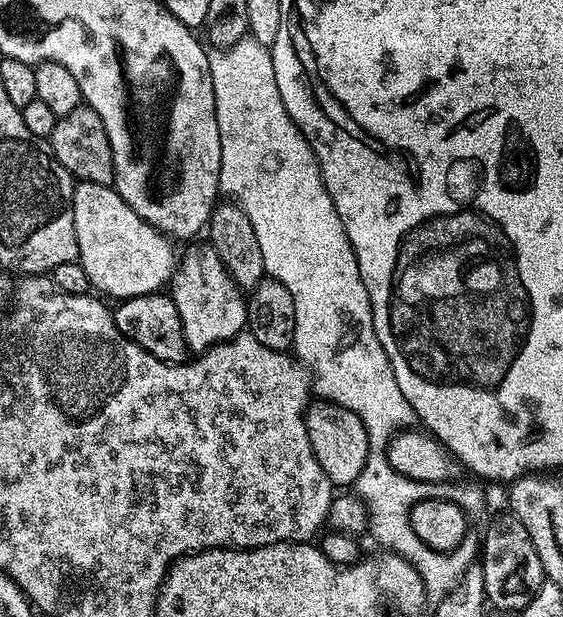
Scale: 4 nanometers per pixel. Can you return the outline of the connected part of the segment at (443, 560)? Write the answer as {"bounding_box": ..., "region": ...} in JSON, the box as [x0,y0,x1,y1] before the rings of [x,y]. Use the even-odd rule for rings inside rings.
{"bounding_box":[208,36,484,599],"region":[[[245,36],[233,46],[216,48],[208,55],[214,100],[216,101],[216,119],[222,144],[220,161],[220,188],[225,195],[231,196],[250,216],[254,224],[254,236],[262,248],[262,260],[267,277],[276,278],[294,296],[294,354],[306,367],[310,375],[310,386],[317,399],[324,399],[348,408],[357,414],[368,430],[368,455],[361,474],[354,483],[355,493],[364,504],[368,513],[368,530],[376,537],[380,546],[385,546],[397,558],[402,558],[416,570],[425,595],[443,599],[460,585],[468,567],[478,558],[478,538],[468,532],[460,544],[447,553],[432,550],[414,532],[411,526],[411,510],[420,501],[428,498],[445,498],[455,502],[468,516],[473,516],[484,506],[484,494],[476,486],[448,486],[435,482],[416,482],[399,474],[391,466],[387,453],[392,439],[403,431],[417,425],[418,419],[410,400],[402,396],[398,380],[394,380],[394,368],[374,332],[374,320],[370,308],[370,296],[362,276],[358,272],[358,260],[346,236],[346,228],[326,192],[326,184],[320,175],[320,162],[302,132],[290,120],[286,104],[278,92],[278,80],[274,76],[274,60],[269,47],[254,37]]]}

